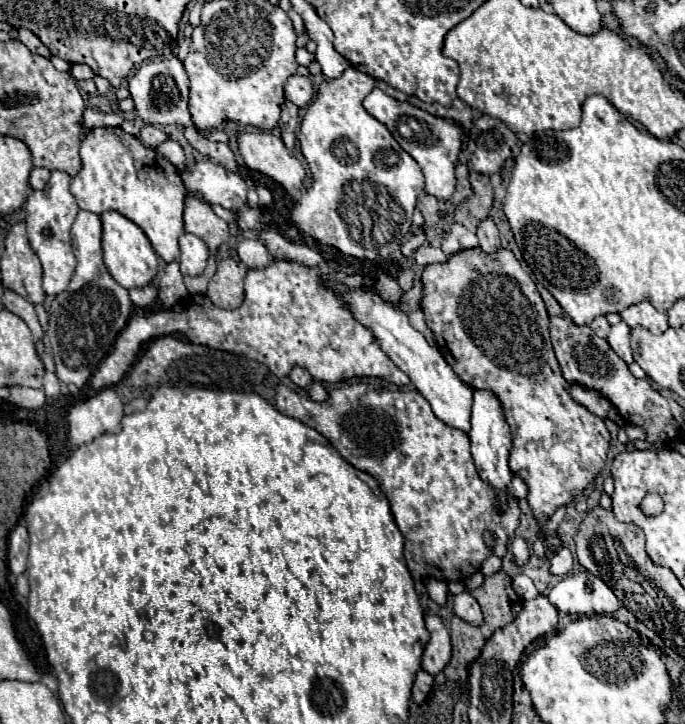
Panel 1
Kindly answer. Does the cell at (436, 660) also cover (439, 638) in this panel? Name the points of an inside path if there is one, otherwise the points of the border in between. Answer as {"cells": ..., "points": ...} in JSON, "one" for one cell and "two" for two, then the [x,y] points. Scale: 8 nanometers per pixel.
{"cells":"one","points":[[434,649]]}

